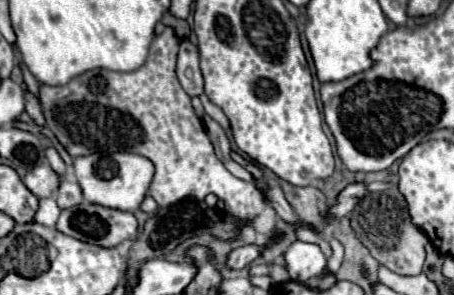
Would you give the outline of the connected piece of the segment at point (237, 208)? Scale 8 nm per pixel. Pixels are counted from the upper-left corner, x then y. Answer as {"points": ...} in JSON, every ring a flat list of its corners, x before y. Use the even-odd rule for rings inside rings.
{"points":[[165,27,165,31,153,39,145,65,141,65,135,71,117,73,109,69,91,69,61,87,41,85,39,87,41,105,43,105,43,115,47,119,47,127,57,135,57,139,61,141,61,145,67,149,71,157,129,151,151,159,155,165,155,177,151,181,149,195,157,201,159,207,173,205,185,197,195,197,197,201,203,201,207,193,215,193,221,201,227,203,227,211,235,219,247,221,259,233,271,233,277,221,275,209,269,205,265,195,253,183,233,177,215,155,213,145,205,133,205,127,191,107,191,97,183,91,183,87,177,81,175,75,177,51,179,51,179,39,171,27]]}

